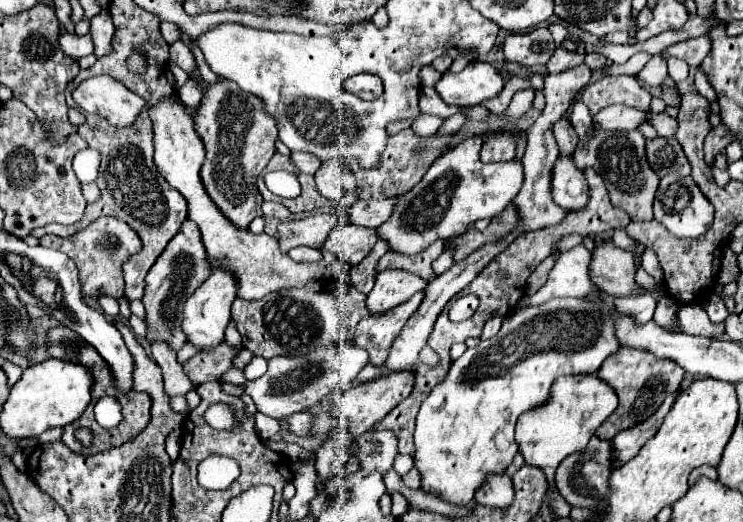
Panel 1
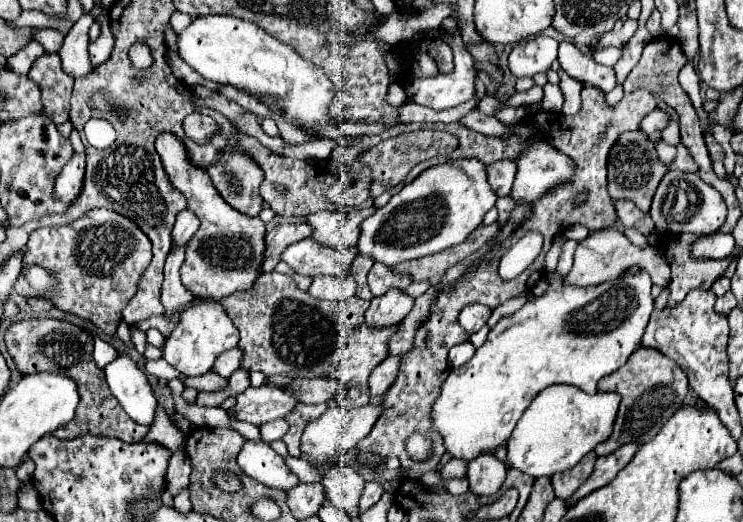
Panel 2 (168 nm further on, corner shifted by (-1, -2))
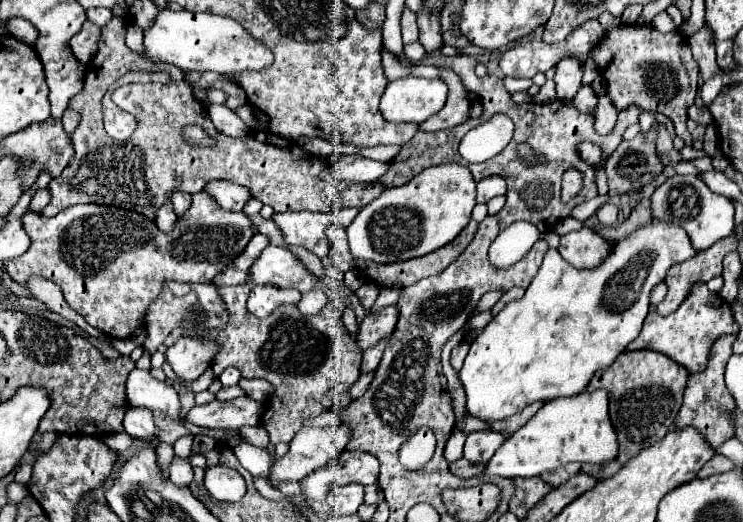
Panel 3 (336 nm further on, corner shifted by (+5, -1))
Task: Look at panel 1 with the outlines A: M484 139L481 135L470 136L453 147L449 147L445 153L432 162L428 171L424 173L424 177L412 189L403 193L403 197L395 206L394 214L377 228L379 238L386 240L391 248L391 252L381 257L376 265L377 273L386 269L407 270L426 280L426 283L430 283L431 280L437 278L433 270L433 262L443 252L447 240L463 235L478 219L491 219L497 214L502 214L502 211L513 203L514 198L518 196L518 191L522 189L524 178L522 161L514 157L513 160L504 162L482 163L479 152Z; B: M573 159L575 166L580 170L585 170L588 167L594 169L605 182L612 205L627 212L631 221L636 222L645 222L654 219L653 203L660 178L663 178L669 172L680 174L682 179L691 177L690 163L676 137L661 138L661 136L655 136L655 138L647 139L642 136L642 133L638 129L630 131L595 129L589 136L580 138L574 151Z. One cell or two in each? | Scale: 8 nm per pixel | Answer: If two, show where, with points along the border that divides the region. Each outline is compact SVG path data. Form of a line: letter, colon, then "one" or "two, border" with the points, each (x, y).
A: two, border (444, 243), (439, 238), (420, 252), (412, 254), (405, 254), (395, 250), (391, 251)
B: two, border (647, 139), (644, 144), (645, 158), (649, 167), (659, 178)

